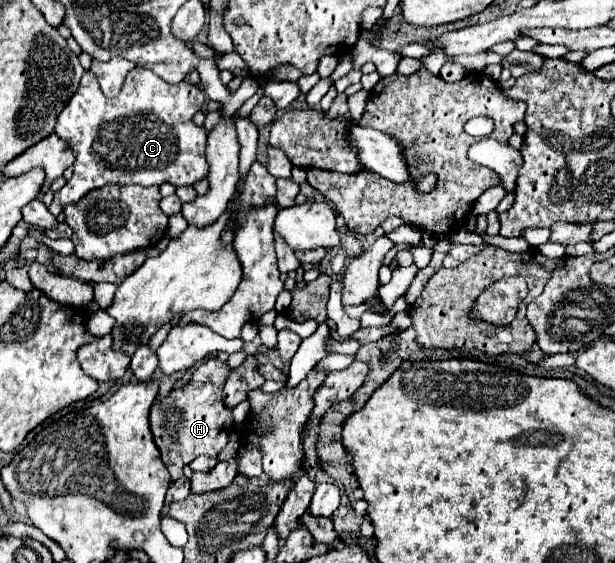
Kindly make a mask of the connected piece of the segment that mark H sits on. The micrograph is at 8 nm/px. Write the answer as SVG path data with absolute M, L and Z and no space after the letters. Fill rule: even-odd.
M208 359L194 371L186 387L170 391L166 399L160 399L152 405L150 421L154 441L164 465L170 471L172 481L182 477L184 465L192 459L200 455L216 457L226 447L228 435L232 433L232 409L222 403L222 387L228 375L230 367L226 365L226 361Z

